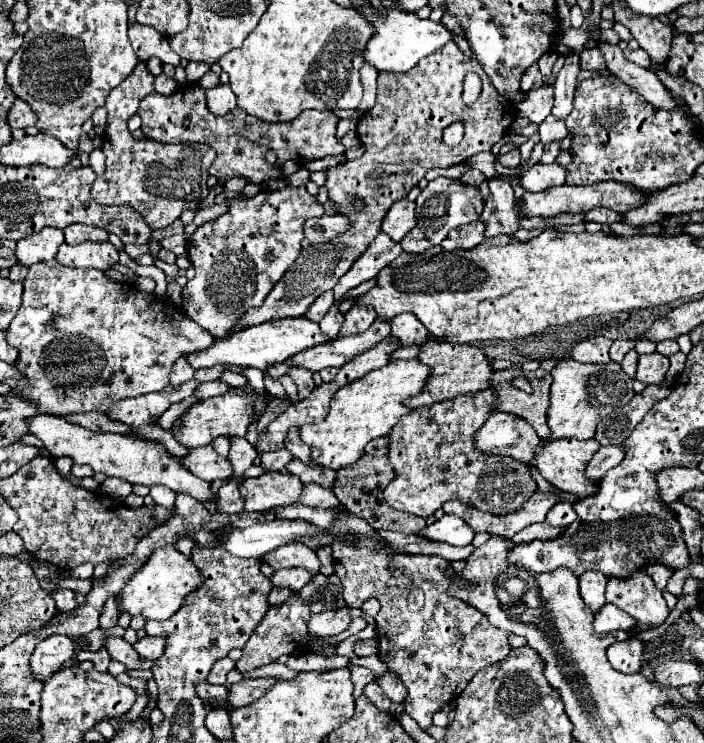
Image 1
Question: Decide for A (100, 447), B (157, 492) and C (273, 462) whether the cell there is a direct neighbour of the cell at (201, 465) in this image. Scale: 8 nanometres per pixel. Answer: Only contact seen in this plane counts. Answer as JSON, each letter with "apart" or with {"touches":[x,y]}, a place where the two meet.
{"A":{"touches":[192,472]},"B":"apart","C":"apart"}

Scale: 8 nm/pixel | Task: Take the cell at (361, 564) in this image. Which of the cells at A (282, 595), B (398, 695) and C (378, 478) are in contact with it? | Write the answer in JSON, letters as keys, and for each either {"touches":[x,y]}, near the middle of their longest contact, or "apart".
{"A":"apart","B":{"touches":[402,682]},"C":{"touches":[360,516]}}

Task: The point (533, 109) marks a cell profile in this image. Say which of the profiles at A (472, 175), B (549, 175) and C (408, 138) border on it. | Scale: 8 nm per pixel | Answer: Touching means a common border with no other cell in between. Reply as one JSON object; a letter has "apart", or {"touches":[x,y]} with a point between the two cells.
{"A":"apart","B":"apart","C":{"touches":[514,108]}}

